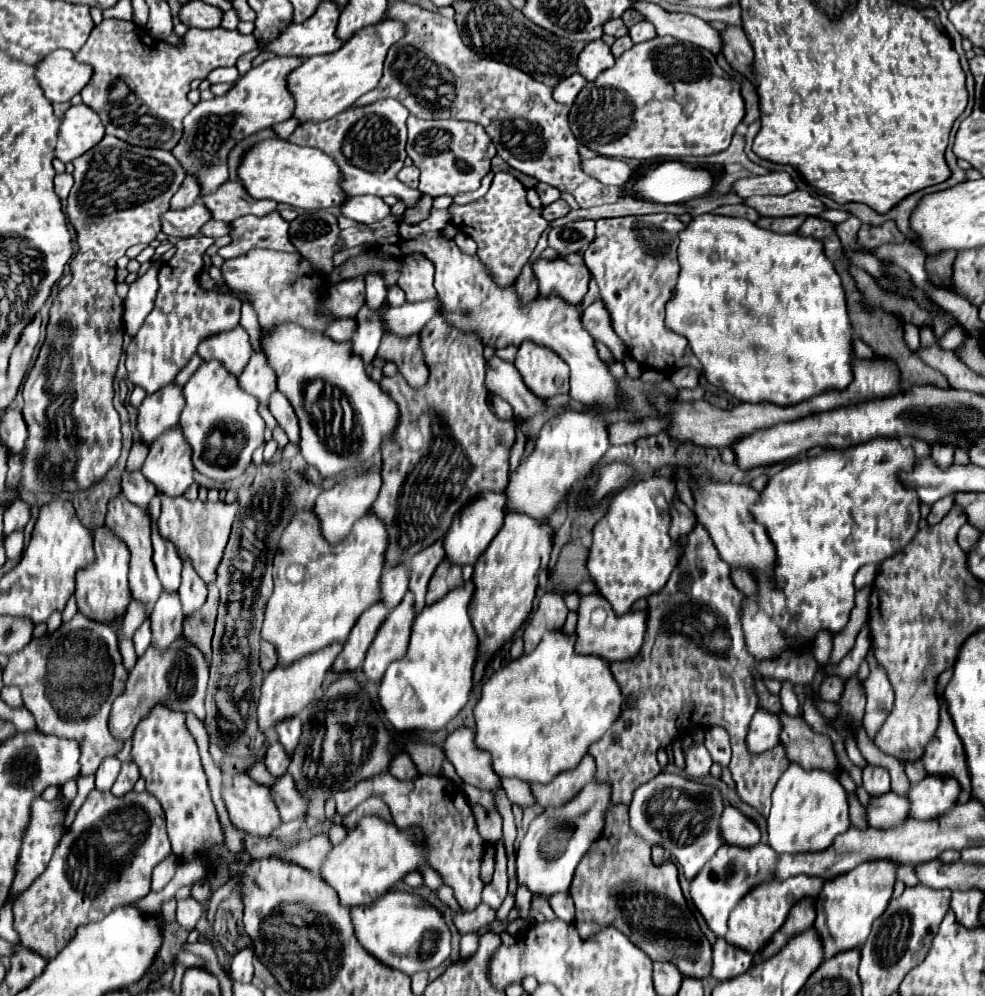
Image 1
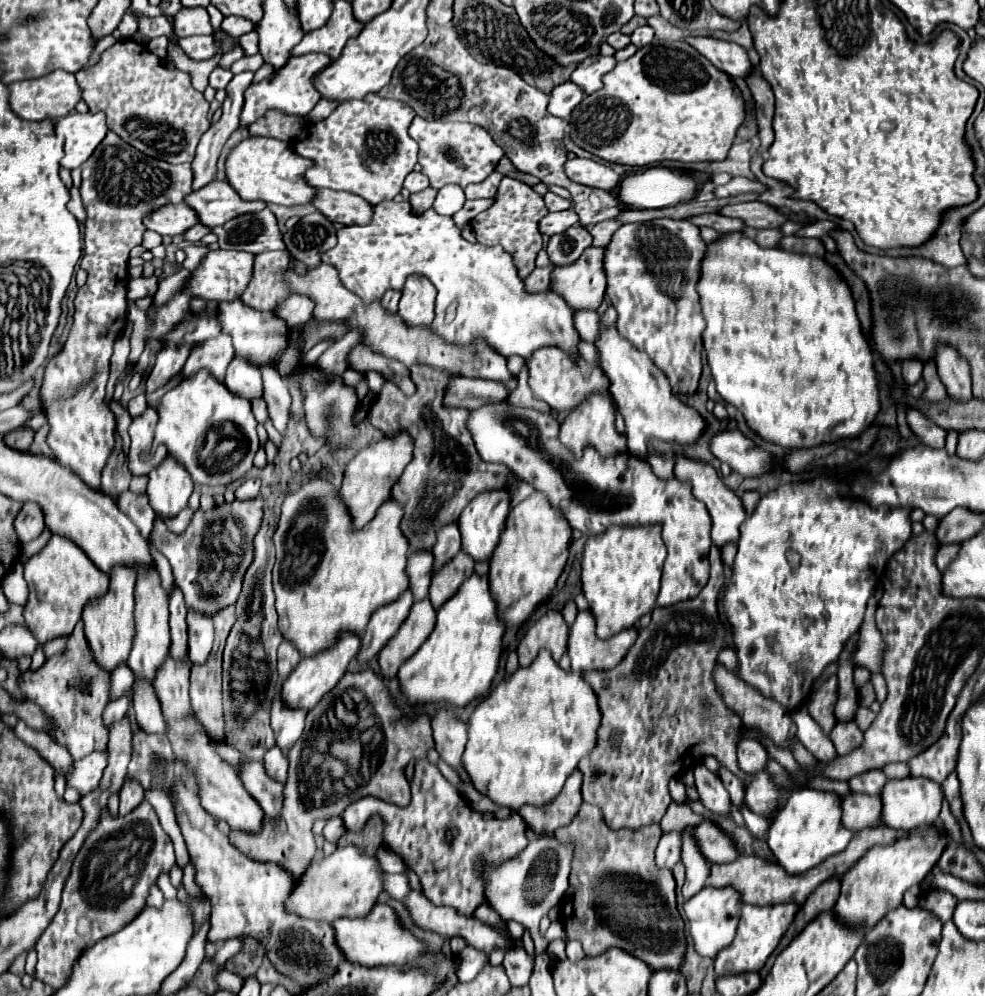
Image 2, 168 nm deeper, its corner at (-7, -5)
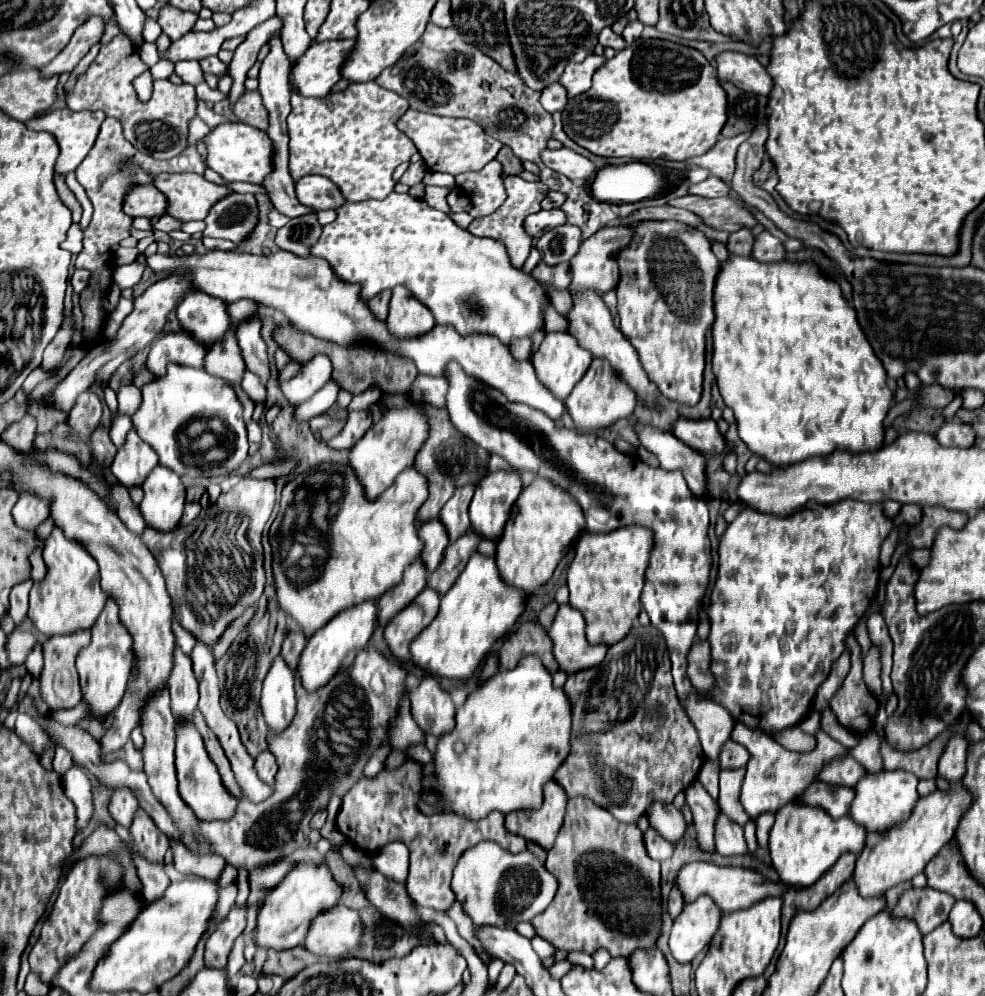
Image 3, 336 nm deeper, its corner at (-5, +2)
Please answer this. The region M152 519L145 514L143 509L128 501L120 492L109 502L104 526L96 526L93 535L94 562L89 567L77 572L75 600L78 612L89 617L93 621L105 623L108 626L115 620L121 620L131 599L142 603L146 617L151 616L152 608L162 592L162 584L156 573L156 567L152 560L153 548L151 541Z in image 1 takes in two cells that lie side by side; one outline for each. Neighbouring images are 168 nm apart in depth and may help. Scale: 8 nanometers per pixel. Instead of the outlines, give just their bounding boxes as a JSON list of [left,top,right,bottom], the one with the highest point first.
[[104,492,162,617],[75,526,131,626]]

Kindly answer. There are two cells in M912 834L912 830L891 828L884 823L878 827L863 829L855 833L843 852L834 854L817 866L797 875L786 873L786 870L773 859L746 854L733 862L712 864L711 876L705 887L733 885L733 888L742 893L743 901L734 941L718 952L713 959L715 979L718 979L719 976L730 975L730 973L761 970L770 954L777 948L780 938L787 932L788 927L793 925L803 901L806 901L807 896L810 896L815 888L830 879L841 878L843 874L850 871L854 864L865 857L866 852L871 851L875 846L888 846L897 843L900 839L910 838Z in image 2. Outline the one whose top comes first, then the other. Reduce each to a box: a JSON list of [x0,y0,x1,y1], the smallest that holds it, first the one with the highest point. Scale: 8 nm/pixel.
[[705,823,912,907],[713,901,801,979]]

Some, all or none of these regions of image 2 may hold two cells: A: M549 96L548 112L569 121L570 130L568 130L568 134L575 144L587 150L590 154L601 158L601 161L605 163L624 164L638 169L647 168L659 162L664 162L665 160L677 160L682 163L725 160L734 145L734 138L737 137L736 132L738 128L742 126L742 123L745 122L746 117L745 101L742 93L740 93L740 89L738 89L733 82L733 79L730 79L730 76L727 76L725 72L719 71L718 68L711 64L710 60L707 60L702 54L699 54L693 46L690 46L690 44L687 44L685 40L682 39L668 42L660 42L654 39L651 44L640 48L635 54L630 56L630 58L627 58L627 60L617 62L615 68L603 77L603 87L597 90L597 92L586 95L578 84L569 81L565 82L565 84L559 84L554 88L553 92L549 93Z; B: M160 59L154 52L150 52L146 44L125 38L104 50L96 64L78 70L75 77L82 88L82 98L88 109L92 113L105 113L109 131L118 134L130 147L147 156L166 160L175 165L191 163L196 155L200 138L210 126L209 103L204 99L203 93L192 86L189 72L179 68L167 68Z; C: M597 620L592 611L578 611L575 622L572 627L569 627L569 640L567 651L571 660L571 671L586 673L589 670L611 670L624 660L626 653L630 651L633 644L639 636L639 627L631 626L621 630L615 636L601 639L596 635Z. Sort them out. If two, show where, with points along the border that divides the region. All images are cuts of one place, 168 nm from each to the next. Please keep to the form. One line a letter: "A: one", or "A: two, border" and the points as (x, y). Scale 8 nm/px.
A: two, border (586, 95), (573, 109), (568, 119)
B: one
C: one

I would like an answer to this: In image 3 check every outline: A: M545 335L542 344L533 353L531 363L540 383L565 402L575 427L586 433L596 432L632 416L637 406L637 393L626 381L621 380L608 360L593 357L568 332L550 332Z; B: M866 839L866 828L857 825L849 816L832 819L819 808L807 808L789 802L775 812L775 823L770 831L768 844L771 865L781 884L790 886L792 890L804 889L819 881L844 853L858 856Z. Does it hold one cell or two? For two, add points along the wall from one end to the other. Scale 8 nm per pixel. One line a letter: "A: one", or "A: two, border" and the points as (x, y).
A: two, border (593, 357), (585, 372), (567, 394), (564, 399), (565, 401)
B: one

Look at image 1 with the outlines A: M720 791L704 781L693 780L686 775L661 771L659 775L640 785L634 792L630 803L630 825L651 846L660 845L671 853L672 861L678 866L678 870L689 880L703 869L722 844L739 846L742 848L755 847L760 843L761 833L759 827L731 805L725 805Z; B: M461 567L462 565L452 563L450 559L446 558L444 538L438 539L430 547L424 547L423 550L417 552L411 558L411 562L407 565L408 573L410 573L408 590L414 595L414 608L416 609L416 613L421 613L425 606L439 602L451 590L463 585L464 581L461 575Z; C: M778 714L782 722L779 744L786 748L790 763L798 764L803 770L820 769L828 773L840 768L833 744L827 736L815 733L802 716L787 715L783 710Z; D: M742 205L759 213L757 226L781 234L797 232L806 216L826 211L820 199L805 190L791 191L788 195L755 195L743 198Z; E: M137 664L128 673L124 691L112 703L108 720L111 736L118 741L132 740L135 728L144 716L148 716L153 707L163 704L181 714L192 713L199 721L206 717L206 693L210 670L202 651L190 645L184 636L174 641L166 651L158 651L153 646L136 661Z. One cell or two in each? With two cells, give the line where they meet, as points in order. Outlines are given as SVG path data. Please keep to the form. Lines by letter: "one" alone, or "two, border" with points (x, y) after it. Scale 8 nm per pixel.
A: two, border (725, 805), (718, 820), (718, 831), (721, 834), (723, 843)
B: two, border (445, 557), (434, 569), (427, 583), (424, 598), (426, 605)
C: one
D: two, border (805, 216), (803, 214), (794, 214), (791, 216), (760, 217)
E: one

